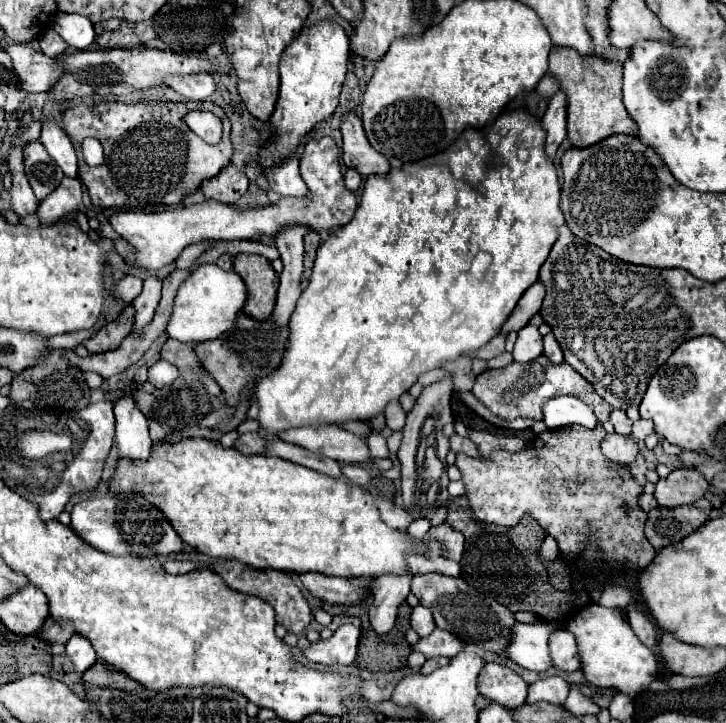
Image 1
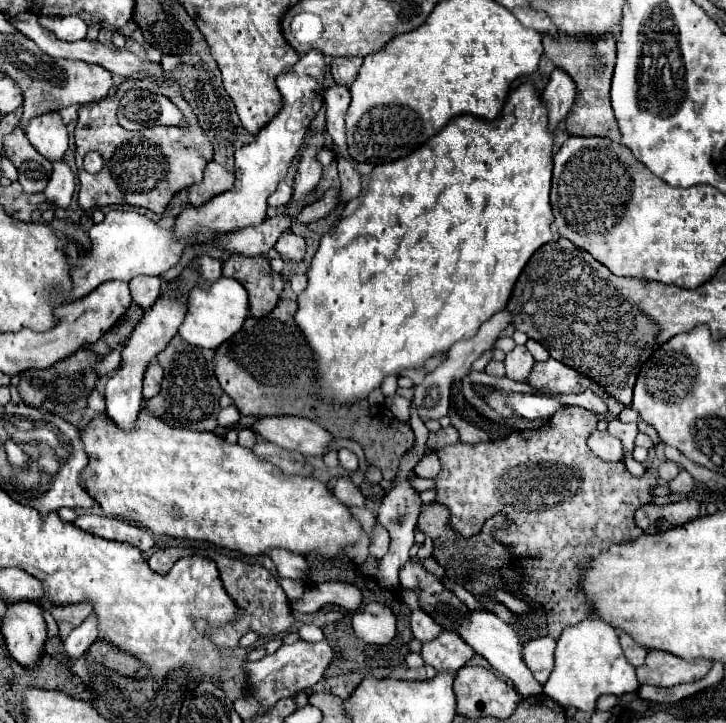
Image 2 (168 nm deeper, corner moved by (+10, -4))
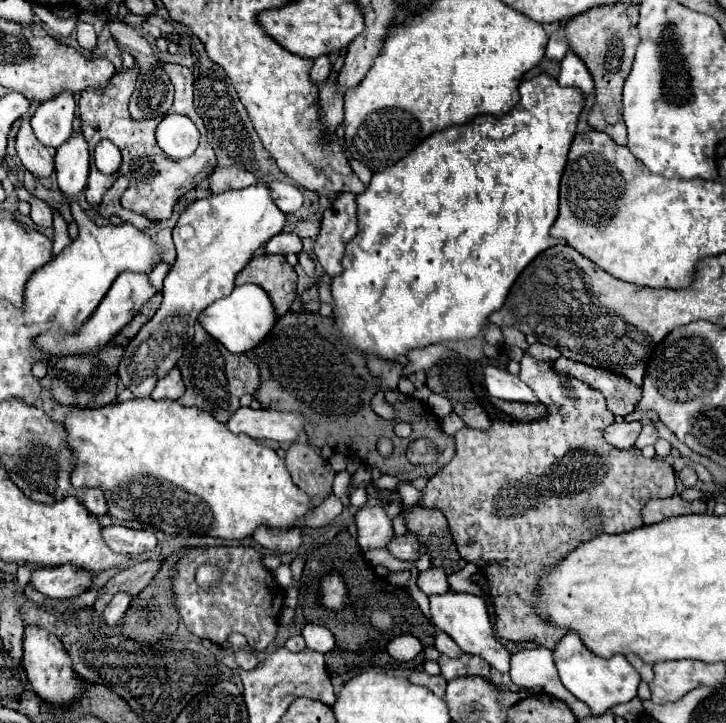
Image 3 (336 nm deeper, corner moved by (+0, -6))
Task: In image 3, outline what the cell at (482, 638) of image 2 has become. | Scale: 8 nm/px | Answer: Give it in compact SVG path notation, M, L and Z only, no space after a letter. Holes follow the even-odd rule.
M446 591L442 595L430 595L428 599L430 599L430 617L432 617L434 625L438 625L440 631L450 635L464 653L482 657L486 663L490 663L490 667L498 669L500 673L510 671L510 653L494 635L492 621L486 611L486 601L482 597L472 595L472 593Z

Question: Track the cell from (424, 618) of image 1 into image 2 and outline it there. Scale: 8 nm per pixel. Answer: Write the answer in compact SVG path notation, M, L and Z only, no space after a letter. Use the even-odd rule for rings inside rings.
M420 609L412 611L410 627L412 627L414 637L420 639L420 641L430 641L430 639L434 639L442 631L442 627L438 623L434 623L434 619L430 615L422 613Z

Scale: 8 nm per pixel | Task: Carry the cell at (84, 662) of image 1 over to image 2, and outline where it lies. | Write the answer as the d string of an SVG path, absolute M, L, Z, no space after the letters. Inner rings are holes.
M88 615L88 617L84 619L84 623L78 625L76 629L72 629L70 635L66 637L66 641L64 641L66 655L72 657L72 659L82 657L96 639L98 639L96 621L94 621L94 615Z

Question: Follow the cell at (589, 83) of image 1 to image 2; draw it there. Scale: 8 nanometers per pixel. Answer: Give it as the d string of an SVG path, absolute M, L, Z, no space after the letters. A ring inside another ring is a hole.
M544 37L544 55L562 71L566 71L578 89L576 101L566 117L568 135L576 137L594 137L602 135L612 141L620 141L618 123L610 107L610 81L616 61L616 41L602 37L602 41L582 41L582 39L562 39L562 37Z

